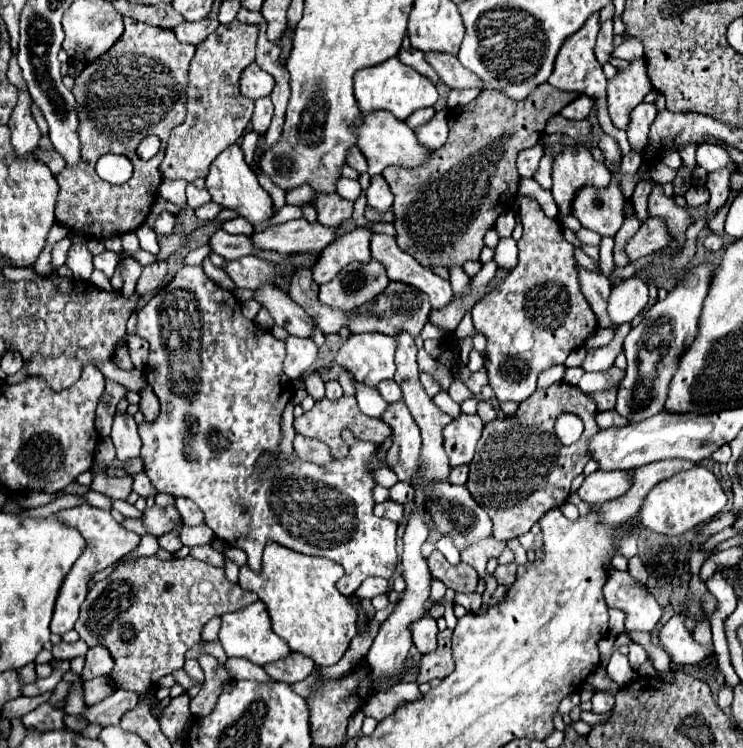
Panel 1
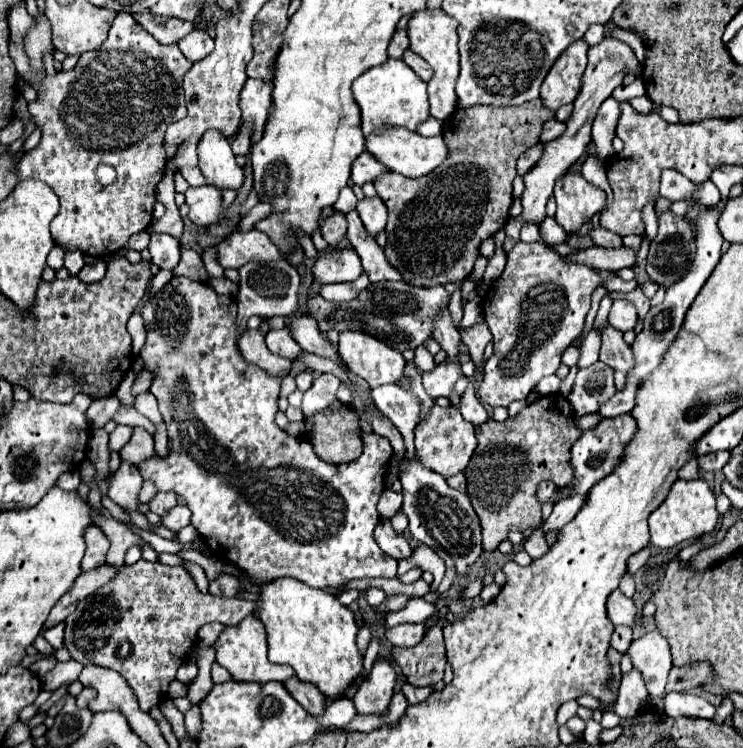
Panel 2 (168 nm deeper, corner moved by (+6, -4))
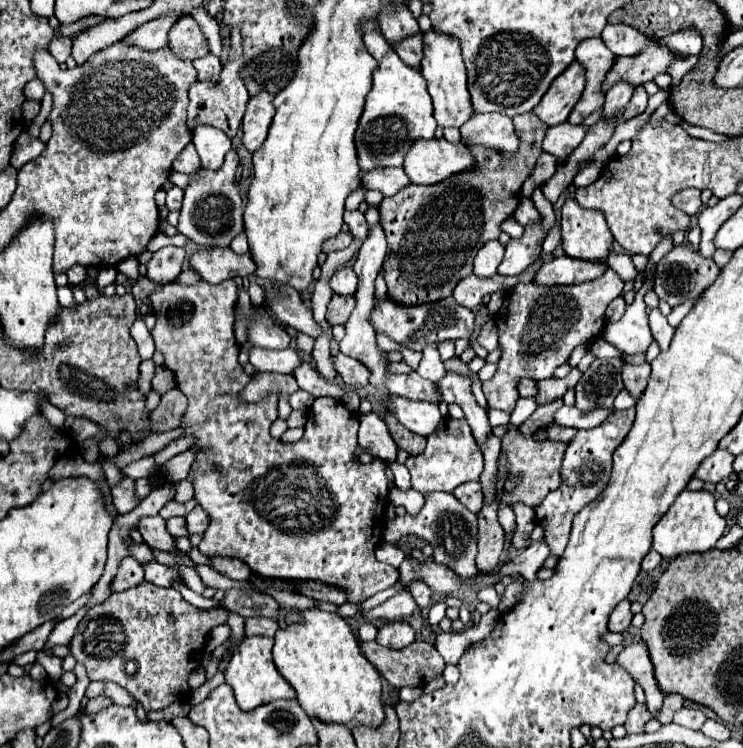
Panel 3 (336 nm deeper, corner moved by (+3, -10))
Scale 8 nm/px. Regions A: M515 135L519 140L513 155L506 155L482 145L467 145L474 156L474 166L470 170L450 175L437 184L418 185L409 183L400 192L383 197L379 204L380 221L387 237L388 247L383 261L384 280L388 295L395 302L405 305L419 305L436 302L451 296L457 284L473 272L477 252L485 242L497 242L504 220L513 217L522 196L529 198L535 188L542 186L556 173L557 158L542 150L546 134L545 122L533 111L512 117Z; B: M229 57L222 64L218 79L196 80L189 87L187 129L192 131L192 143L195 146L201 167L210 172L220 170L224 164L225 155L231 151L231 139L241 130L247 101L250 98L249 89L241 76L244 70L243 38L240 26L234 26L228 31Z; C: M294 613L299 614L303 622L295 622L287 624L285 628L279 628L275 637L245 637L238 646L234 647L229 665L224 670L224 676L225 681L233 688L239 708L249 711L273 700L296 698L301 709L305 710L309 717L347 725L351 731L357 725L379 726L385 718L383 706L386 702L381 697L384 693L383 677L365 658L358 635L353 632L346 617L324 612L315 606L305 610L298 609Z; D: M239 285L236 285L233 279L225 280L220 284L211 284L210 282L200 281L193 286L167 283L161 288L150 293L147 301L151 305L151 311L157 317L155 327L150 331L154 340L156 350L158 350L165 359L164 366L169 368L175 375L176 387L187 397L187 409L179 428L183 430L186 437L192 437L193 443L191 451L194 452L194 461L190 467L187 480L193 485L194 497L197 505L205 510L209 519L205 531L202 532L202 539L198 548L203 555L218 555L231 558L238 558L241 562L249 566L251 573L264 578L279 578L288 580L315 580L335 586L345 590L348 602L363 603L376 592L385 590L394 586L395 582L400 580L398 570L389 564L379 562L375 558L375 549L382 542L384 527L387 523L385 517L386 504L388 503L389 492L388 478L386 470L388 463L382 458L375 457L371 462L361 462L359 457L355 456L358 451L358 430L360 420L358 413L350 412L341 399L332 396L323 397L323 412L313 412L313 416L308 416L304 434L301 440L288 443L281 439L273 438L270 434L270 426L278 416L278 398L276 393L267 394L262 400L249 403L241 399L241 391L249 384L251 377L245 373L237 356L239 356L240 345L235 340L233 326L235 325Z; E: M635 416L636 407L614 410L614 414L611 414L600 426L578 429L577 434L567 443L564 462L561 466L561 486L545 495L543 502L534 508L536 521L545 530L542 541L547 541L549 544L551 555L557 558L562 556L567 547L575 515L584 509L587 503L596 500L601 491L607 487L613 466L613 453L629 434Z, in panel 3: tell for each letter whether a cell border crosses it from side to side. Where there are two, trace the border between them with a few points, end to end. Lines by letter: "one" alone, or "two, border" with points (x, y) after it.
A: two, border (543, 151), (522, 182), (519, 191), (522, 195)
B: two, border (192, 131), (198, 125), (212, 125), (222, 129), (232, 138)
C: two, border (274, 637), (271, 649), (273, 664), (280, 675), (294, 689), (296, 697)
D: one
E: one

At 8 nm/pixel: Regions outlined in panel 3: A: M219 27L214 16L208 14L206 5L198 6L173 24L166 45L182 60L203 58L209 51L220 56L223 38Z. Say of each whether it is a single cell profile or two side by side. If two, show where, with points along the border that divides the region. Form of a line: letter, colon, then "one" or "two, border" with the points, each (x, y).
A: two, border (190, 14), (205, 38), (209, 50)

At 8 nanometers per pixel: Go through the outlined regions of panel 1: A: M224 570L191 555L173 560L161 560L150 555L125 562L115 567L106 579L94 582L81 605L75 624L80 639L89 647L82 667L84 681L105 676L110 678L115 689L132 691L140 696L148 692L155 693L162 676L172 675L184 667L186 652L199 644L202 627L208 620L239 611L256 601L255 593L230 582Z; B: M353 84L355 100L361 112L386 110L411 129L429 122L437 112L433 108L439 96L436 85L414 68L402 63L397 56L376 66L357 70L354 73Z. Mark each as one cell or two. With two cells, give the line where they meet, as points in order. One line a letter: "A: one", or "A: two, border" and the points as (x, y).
A: two, border (89, 647), (101, 643), (107, 649), (113, 660), (109, 676)
B: two, border (432, 107), (427, 106), (416, 109), (402, 120)

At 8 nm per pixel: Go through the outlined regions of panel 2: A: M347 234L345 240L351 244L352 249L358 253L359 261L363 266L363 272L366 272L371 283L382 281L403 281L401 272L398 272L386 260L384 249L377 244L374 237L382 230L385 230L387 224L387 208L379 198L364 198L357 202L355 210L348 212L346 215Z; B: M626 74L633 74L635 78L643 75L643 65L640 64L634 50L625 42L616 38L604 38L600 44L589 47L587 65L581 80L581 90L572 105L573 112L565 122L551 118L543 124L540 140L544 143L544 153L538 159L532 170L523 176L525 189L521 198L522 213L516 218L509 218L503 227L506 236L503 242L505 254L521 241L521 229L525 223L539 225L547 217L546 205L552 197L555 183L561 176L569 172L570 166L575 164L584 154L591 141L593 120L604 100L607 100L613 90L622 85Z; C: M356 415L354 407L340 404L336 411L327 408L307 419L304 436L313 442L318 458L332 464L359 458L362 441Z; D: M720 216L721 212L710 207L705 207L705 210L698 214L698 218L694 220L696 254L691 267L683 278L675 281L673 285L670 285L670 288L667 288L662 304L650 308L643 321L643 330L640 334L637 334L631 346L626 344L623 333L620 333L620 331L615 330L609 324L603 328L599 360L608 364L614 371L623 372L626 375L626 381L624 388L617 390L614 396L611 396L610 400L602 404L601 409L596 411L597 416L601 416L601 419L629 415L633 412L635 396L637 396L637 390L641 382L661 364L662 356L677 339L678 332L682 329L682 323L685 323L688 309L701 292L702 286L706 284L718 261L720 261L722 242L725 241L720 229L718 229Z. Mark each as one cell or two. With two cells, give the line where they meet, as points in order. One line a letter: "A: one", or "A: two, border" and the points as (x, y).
A: two, border (355, 210), (363, 224), (363, 228), (373, 237)
B: two, border (565, 122), (565, 129), (561, 134), (551, 139), (545, 145)
C: one
D: two, border (631, 346), (634, 366), (627, 377)

